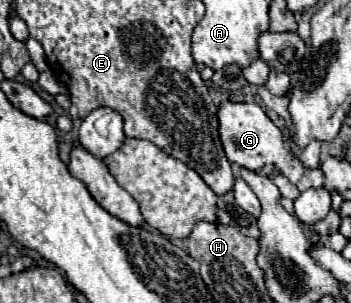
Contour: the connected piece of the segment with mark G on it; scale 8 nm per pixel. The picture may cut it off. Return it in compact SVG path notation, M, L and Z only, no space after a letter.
M224 102L218 110L218 118L220 118L222 146L230 162L236 162L238 166L244 166L254 172L260 172L266 164L274 164L294 186L298 186L298 190L324 186L324 172L320 168L302 166L302 162L286 146L280 128L274 126L274 122L266 116L266 112L258 104Z

